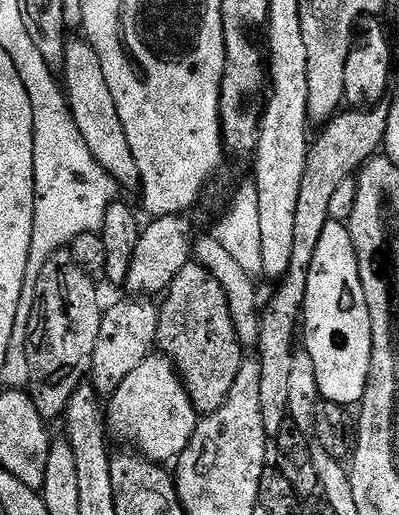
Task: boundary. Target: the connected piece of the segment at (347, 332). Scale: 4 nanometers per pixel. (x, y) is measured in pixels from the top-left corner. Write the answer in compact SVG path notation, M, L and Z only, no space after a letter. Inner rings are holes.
M331 220L324 224L324 232L320 235L320 244L316 247L316 256L312 256L312 268L308 272L308 292L302 305L300 334L304 339L304 349L308 356L312 356L312 364L316 364L319 395L325 401L335 402L347 408L353 407L353 402L354 405L361 403L370 379L372 316L368 300L364 300L364 284L360 284L358 253L354 251L350 231L343 223Z

